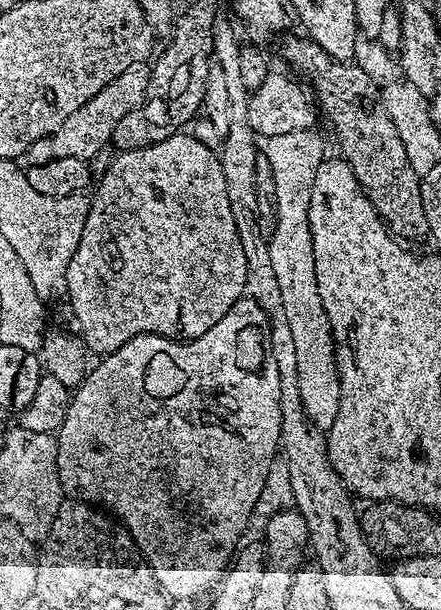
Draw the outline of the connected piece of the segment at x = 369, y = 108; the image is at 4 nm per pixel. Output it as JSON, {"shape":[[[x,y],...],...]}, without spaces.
{"shape":[[[301,35],[289,36],[281,41],[282,56],[303,81],[310,80],[317,109],[330,119],[330,128],[338,139],[341,159],[356,174],[356,182],[360,182],[387,232],[402,242],[416,239],[418,227],[421,229],[424,224],[424,202],[418,185],[420,177],[409,166],[393,118],[382,105],[379,85],[355,62],[333,60],[315,40]]]}

